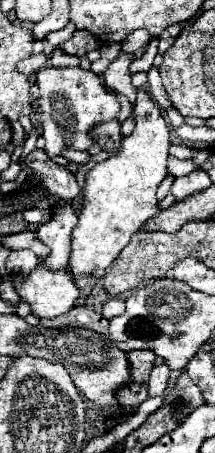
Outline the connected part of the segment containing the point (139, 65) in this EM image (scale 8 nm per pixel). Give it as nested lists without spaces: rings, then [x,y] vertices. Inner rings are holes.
[[[153,37],[152,39],[153,40],[151,40],[148,44],[148,48],[145,51],[145,54],[143,54],[141,58],[131,62],[129,68],[132,75],[138,72],[147,72],[153,66],[154,58],[158,54],[157,47],[159,43],[159,38]]]

